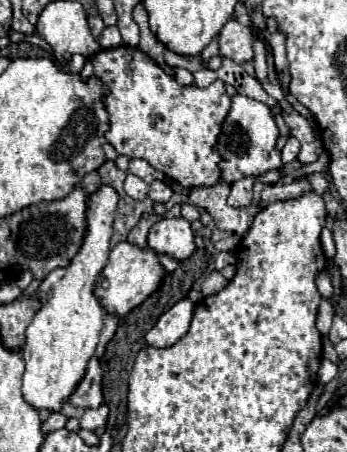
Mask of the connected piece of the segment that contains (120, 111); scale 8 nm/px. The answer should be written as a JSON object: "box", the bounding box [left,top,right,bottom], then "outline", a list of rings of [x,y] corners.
{"box":[92,45,230,187],"outline":[[[118,45],[112,49],[100,49],[92,57],[94,73],[110,87],[104,105],[110,113],[110,131],[106,133],[108,143],[130,159],[144,159],[156,171],[162,171],[166,177],[176,179],[182,187],[212,187],[220,183],[220,153],[216,151],[216,141],[224,123],[224,117],[230,109],[230,97],[226,95],[224,83],[214,81],[210,87],[200,89],[194,85],[180,85],[172,75],[158,67],[146,53],[138,47]]]}

